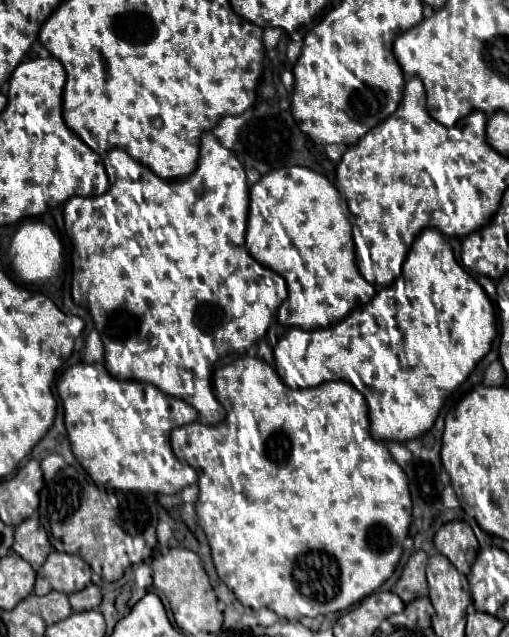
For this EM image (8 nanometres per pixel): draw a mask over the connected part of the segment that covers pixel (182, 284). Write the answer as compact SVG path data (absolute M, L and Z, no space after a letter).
M212 132L202 134L198 168L194 170L194 174L190 174L186 178L164 180L164 178L156 176L148 166L144 166L138 160L130 158L122 148L112 148L104 158L104 166L106 166L110 181L108 192L102 194L102 196L92 196L92 198L72 196L64 206L65 230L74 247L72 257L75 257L72 258L71 294L73 301L77 303L86 300L83 304L90 310L90 314L94 318L94 324L96 324L96 330L100 332L100 338L104 342L106 370L114 378L138 380L138 382L148 380L150 384L154 384L162 392L192 404L198 410L200 418L206 420L208 424L218 424L218 422L224 420L226 412L224 412L222 404L216 400L214 392L210 392L212 390L211 379L214 362L230 350L244 354L254 342L264 338L274 314L278 312L278 306L288 296L284 278L280 274L276 274L274 270L264 268L262 264L258 264L244 246L244 232L246 232L246 218L248 218L248 182L246 182L244 166L238 162L238 158L230 150L226 150L218 142L218 138Z

